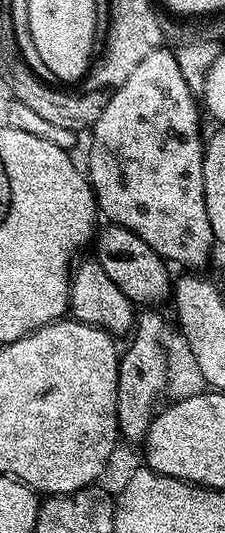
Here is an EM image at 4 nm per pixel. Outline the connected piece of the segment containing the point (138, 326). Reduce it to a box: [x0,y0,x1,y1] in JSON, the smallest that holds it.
[116,312,166,436]

